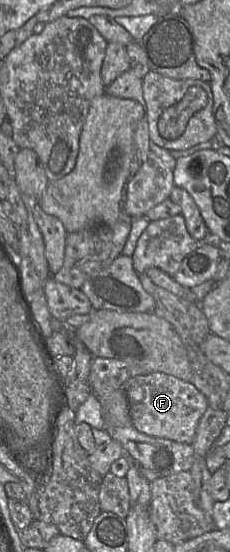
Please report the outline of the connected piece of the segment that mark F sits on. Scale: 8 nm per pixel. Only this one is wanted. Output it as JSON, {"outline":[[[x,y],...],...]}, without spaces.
{"outline":[[[154,372],[130,378],[123,386],[132,425],[148,436],[191,444],[200,419],[208,408],[207,398],[191,382]]]}

